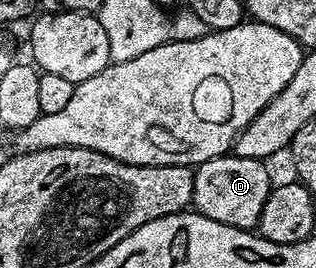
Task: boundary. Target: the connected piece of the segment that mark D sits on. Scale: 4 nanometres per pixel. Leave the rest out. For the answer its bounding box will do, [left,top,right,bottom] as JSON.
[192,155,274,230]

